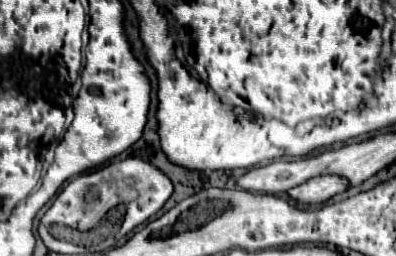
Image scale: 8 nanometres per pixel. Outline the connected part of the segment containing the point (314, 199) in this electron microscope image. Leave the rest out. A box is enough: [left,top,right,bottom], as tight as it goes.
[288,174,348,204]

